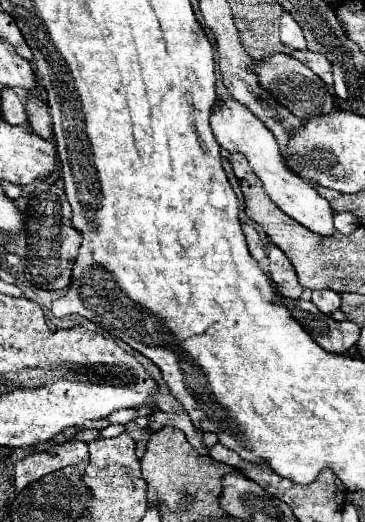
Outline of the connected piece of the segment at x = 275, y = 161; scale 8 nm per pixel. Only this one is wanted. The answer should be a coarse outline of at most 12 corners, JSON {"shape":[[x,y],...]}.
{"shape":[[217,102],[211,128],[265,194],[315,234],[333,210],[293,174],[275,136],[243,104]]}

